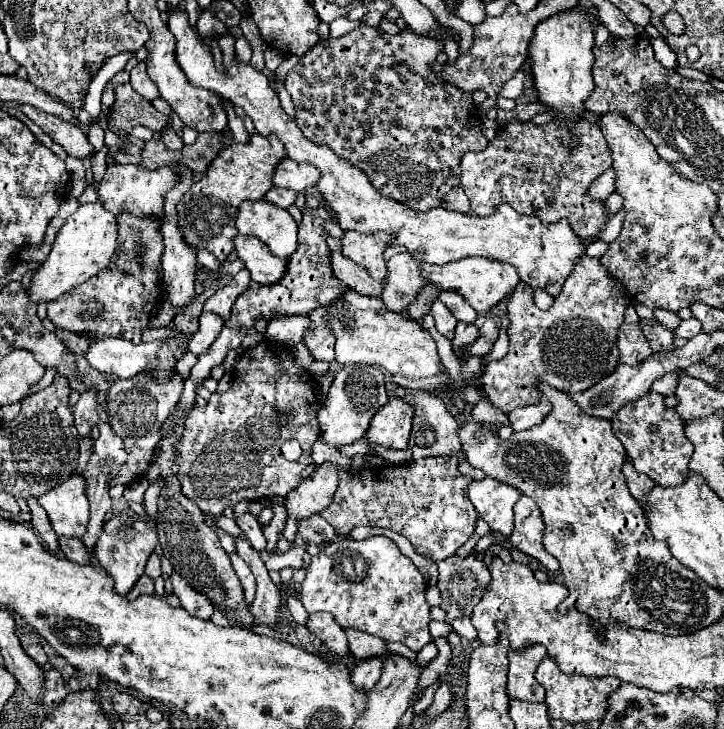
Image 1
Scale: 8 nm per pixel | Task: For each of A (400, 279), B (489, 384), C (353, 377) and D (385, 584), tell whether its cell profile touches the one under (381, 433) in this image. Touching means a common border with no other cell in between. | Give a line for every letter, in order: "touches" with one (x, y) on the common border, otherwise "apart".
A: apart
B: apart
C: touches (374, 416)
D: apart

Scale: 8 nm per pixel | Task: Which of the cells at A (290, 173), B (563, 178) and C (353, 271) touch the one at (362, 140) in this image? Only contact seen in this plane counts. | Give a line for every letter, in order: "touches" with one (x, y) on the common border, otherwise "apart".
A: apart
B: touches (461, 173)
C: apart

